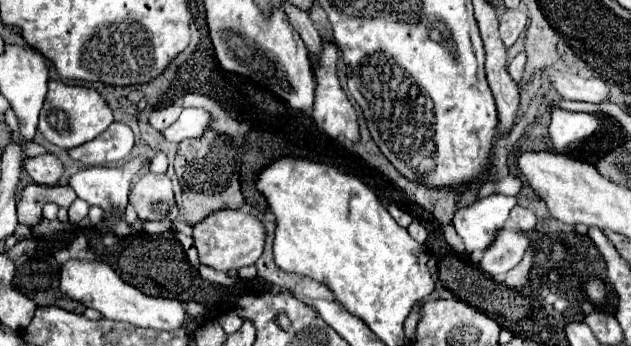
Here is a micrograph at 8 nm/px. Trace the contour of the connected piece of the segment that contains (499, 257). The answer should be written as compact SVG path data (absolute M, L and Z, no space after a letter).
M502 230L492 244L494 246L488 248L480 260L480 270L492 278L498 278L522 260L530 240L522 232L512 230L510 234L510 230Z

